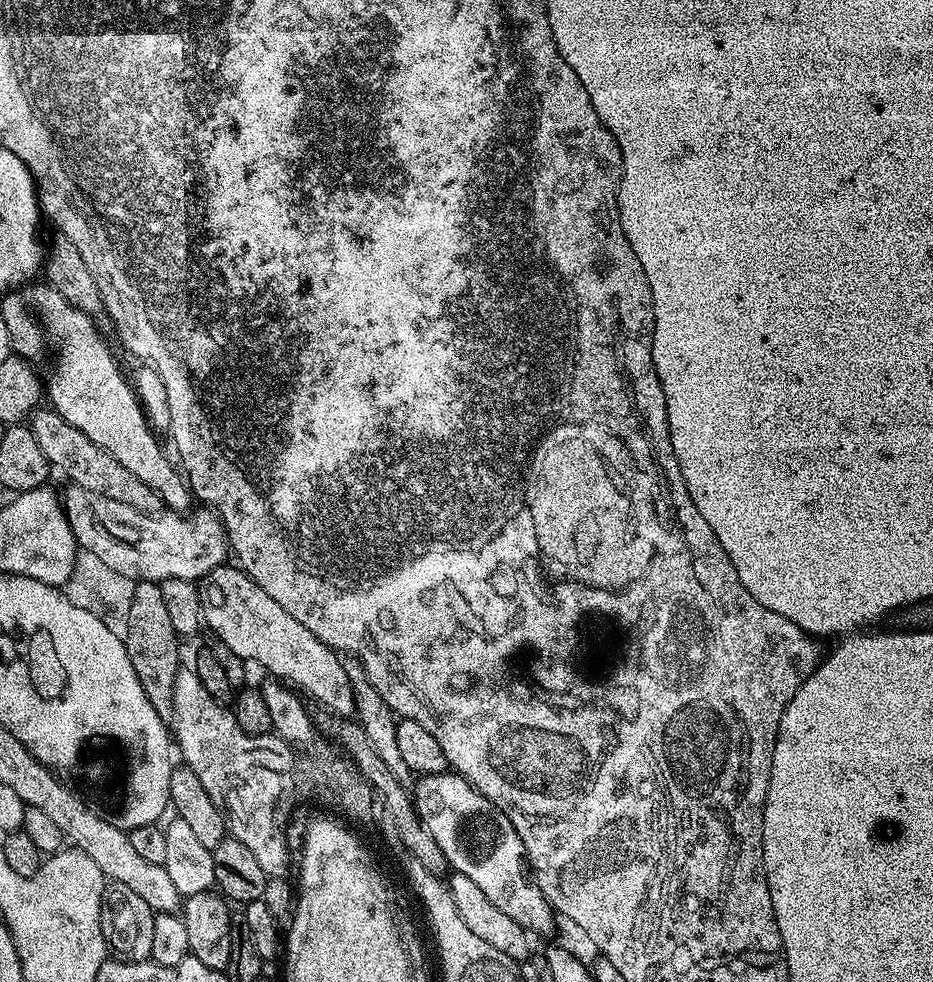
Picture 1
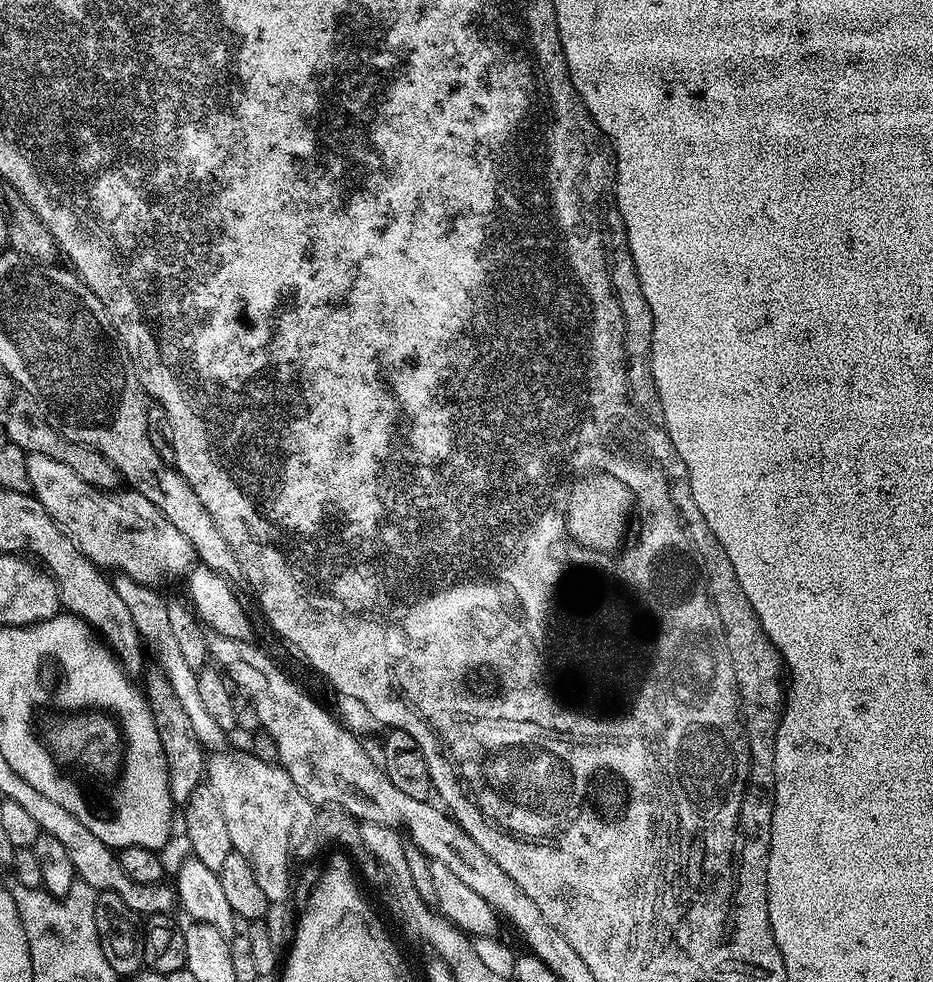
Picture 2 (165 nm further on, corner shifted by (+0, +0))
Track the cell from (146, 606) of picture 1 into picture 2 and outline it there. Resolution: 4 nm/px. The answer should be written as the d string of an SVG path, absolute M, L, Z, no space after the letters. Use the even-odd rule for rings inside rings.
M158 676L148 688L145 687L144 693L154 718L155 729L158 731L163 756L166 758L167 785L170 786L172 803L176 806L183 806L187 804L194 790L205 779L208 761L206 749L195 737L190 718L179 705L178 698L175 697L174 690L170 688L168 680Z

